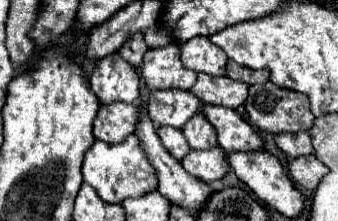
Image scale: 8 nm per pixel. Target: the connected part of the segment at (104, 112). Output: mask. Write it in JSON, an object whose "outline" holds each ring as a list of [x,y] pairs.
{"outline":[[[113,102],[103,104],[97,112],[93,134],[97,140],[117,144],[135,132],[135,122],[139,118],[139,108],[135,104]]]}

